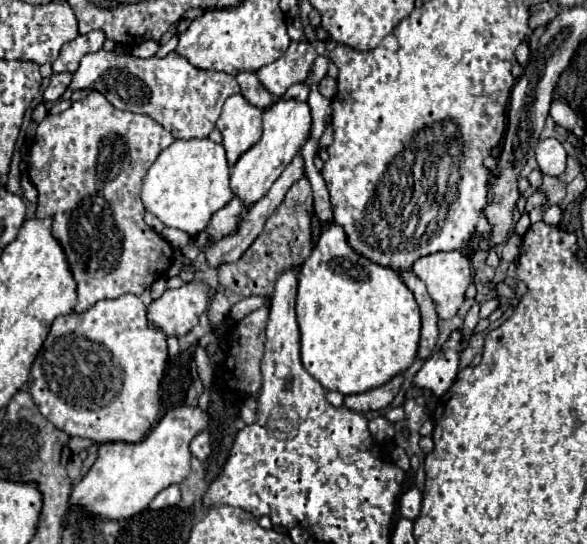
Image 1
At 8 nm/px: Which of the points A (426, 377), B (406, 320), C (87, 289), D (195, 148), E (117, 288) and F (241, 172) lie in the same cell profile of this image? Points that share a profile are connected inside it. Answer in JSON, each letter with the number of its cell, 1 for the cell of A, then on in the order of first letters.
{"A":1,"B":2,"C":3,"D":4,"E":3,"F":5}

